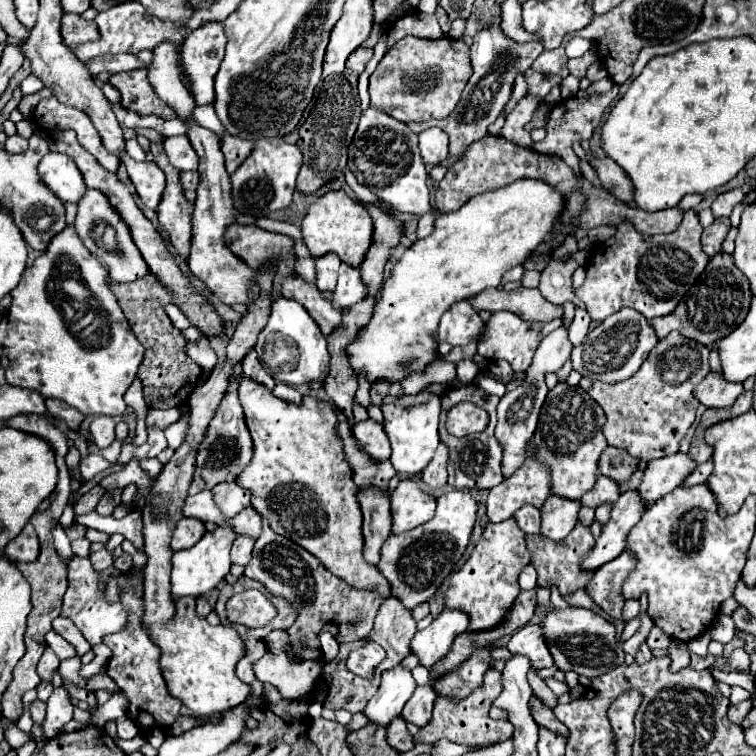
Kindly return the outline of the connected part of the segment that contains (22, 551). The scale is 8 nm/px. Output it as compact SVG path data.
M28 522L26 528L20 532L20 536L16 536L16 538L6 546L4 554L6 554L10 560L30 562L30 560L36 560L36 558L38 558L38 548L40 548L40 542L38 542L36 530L34 530L34 526Z

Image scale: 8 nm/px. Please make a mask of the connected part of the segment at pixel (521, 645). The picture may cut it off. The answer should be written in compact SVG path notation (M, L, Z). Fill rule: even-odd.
M528 624L522 630L518 630L516 634L512 634L506 648L510 650L510 654L528 656L530 668L534 668L534 670L550 668L554 664L548 648L546 648L546 642L542 642L542 628L538 628L538 624Z

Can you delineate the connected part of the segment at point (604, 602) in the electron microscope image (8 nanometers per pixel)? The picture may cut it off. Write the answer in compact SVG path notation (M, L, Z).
M622 552L610 564L604 564L602 568L598 568L598 572L594 572L592 580L584 588L590 594L590 598L610 618L618 618L618 620L622 618L624 600L622 600L622 592L618 592L618 588L622 588L622 580L630 574L630 568L634 568L634 558L626 556L626 552Z

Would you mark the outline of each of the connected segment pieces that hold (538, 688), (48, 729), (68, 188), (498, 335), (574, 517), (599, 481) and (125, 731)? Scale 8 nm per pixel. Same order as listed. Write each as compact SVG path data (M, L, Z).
M534 670L528 672L528 682L530 682L530 686L532 686L532 694L534 694L538 700L542 700L548 708L556 708L558 698L554 696L554 692L546 686L546 682L544 682Z
M64 686L54 688L52 696L46 702L46 720L42 722L42 736L46 740L54 740L64 728L64 724L72 720L72 710L74 708L70 704L70 696L66 688Z
M48 152L38 164L38 172L40 172L42 180L46 182L46 186L60 200L70 202L70 204L78 204L78 200L82 200L82 196L86 192L86 184L82 180L82 174L78 172L74 160L70 160L70 156L58 154L58 152Z
M492 312L490 320L486 322L486 332L484 332L486 336L482 336L478 340L478 354L484 356L486 360L504 358L510 362L512 370L526 372L528 366L532 364L532 356L534 356L538 344L542 342L542 338L560 326L562 326L562 320L552 320L546 324L530 324L530 322L524 322L522 318L514 316L512 312Z
M558 496L546 498L544 506L540 508L540 516L542 516L540 534L550 540L566 538L572 532L574 524L578 522L578 510L580 510L580 502L576 500L566 500Z
M598 474L594 488L588 490L586 496L582 496L580 502L586 504L586 506L596 508L596 506L600 506L600 504L604 504L604 502L612 502L612 504L614 504L614 500L618 500L618 496L620 496L618 484L616 484L614 480L610 480L608 476Z
M126 716L118 718L116 726L118 726L118 738L122 738L122 740L130 740L130 738L134 738L138 734L138 730L134 728L134 724Z

